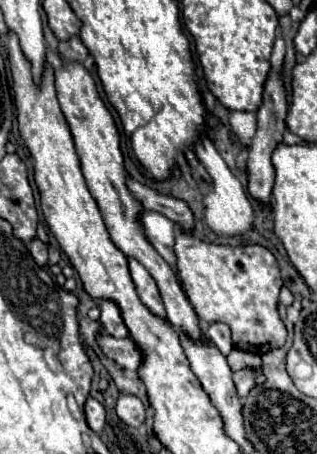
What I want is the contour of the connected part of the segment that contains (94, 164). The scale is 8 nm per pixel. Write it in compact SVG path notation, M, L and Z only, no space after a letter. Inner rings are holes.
M67 64L61 70L55 72L55 86L57 86L57 98L61 104L61 110L69 122L73 140L75 140L75 148L81 160L81 168L83 168L83 176L87 180L87 186L93 194L93 198L97 200L105 226L111 234L111 240L115 242L115 246L139 260L149 274L155 278L165 310L167 310L167 318L173 326L177 326L179 330L187 332L191 338L199 338L203 336L201 326L199 326L199 318L193 310L193 306L189 306L189 300L185 298L183 288L177 282L175 272L171 270L171 266L157 254L157 250L153 250L153 246L149 246L149 240L145 238L145 230L141 230L141 222L137 222L137 210L143 210L141 202L137 202L137 198L133 198L133 194L129 194L129 188L125 186L125 166L123 166L123 154L121 154L121 136L119 136L119 128L115 118L111 116L111 112L107 110L107 106L103 104L103 100L97 94L97 86L91 78L91 74L81 66L81 64Z

